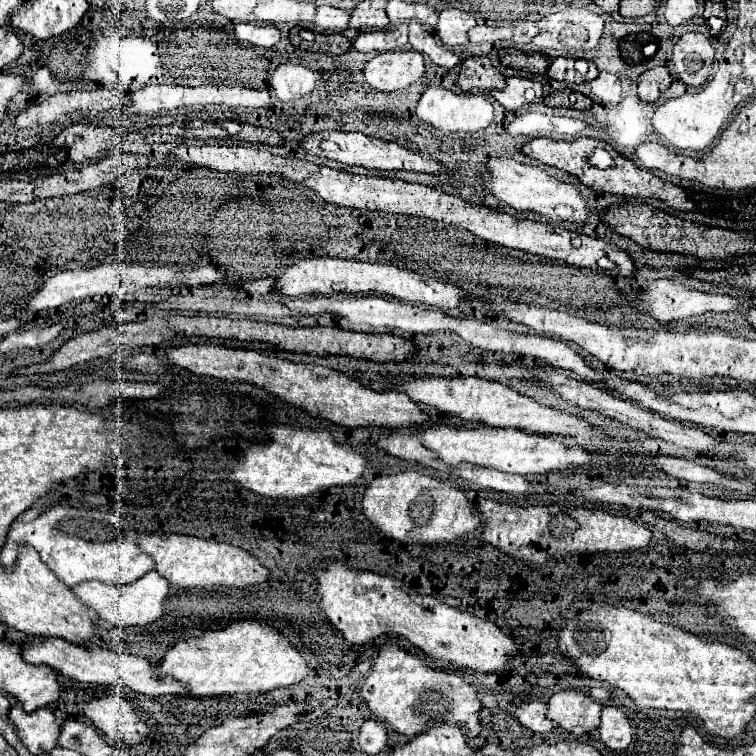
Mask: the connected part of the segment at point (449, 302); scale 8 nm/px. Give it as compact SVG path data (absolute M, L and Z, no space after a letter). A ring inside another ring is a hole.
M309 258L299 260L293 266L287 266L281 276L275 278L275 286L269 292L273 300L311 300L311 298L337 298L345 300L351 296L365 294L389 294L409 302L423 302L437 308L453 308L463 302L467 296L465 290L453 284L439 282L429 276L421 276L411 270L401 270L385 264L357 262L357 260L341 260L341 258Z

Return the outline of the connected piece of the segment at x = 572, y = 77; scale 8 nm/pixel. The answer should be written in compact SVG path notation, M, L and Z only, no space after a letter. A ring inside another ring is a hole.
M555 58L553 64L549 66L549 72L547 72L553 80L565 80L565 82L575 82L575 84L581 84L581 82L587 82L587 80L593 80L599 76L599 70L597 66L591 62L589 64L589 72L587 74L579 74L575 70L575 58Z

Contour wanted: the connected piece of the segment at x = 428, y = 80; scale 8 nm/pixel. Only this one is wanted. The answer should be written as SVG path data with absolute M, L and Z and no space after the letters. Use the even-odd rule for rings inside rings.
M422 54L425 60L425 74L424 74L424 82L426 83L427 87L429 86L442 86L442 71L443 68L432 63L425 54ZM427 60L427 61L426 61ZM440 83L440 84L439 84Z

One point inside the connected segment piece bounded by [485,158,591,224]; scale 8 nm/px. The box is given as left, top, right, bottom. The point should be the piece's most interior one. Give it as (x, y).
(524, 187)

